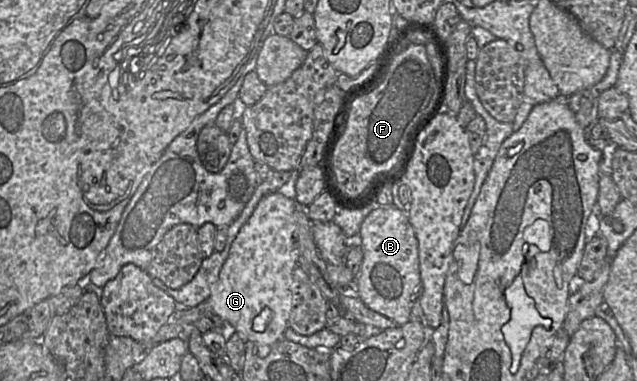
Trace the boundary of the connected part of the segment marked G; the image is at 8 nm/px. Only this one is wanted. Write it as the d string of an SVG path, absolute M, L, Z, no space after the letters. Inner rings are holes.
M278 192L263 197L232 242L228 257L221 268L218 280L212 286L209 298L195 307L175 310L151 340L151 347L178 337L187 325L193 324L205 315L218 315L225 324L234 328L245 343L254 344L257 355L267 356L271 346L283 339L288 327L292 306L293 271L298 265L298 205L295 199Z

